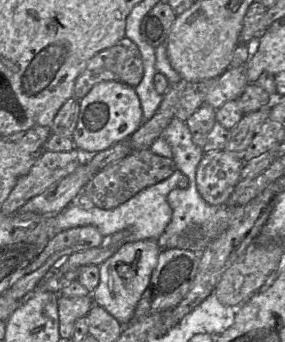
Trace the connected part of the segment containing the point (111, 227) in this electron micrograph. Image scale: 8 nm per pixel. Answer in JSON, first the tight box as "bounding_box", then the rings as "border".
{"bounding_box":[46,169,183,242],"border":[[[176,169],[167,179],[143,189],[128,201],[109,210],[98,207],[83,210],[74,202],[55,217],[46,218],[52,219],[52,237],[54,234],[70,228],[91,225],[96,227],[104,238],[119,231],[128,230],[131,235],[125,240],[127,242],[145,239],[159,240],[172,218],[172,209],[167,201],[167,196],[174,188],[178,187],[178,180],[183,175]]]}

